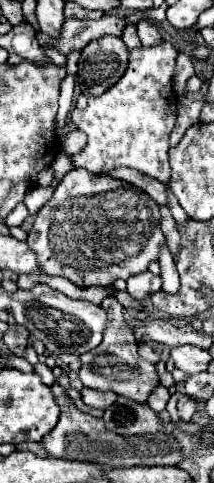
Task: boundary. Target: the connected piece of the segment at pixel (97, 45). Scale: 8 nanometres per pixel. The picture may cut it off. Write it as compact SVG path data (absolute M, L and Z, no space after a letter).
M105 36L89 42L81 52L77 86L85 96L101 96L125 74L129 50L121 38Z

